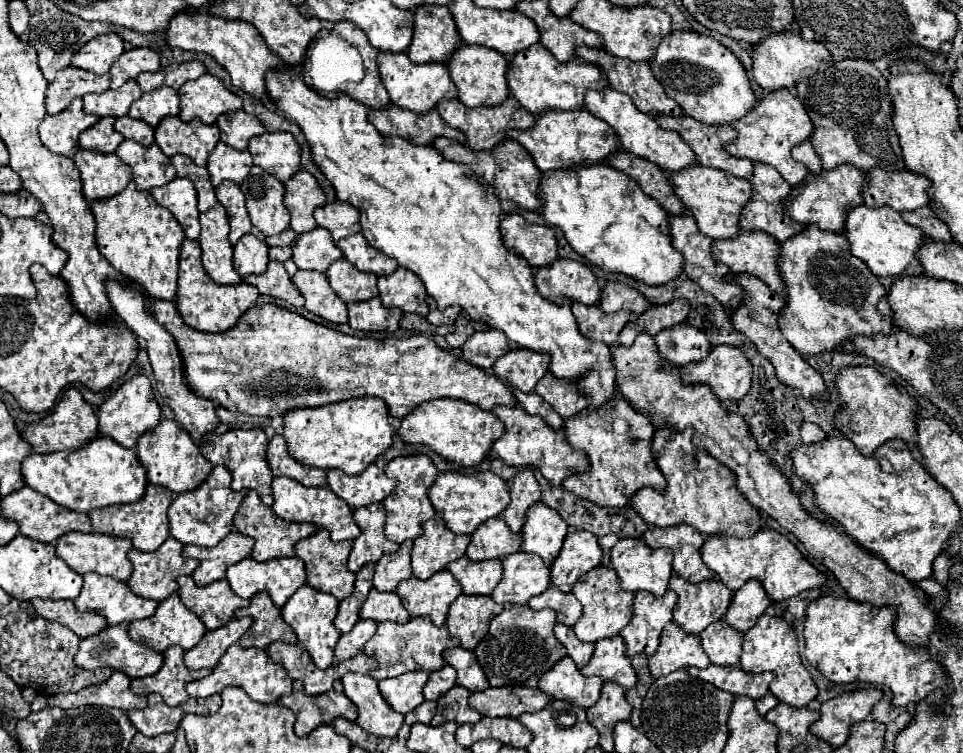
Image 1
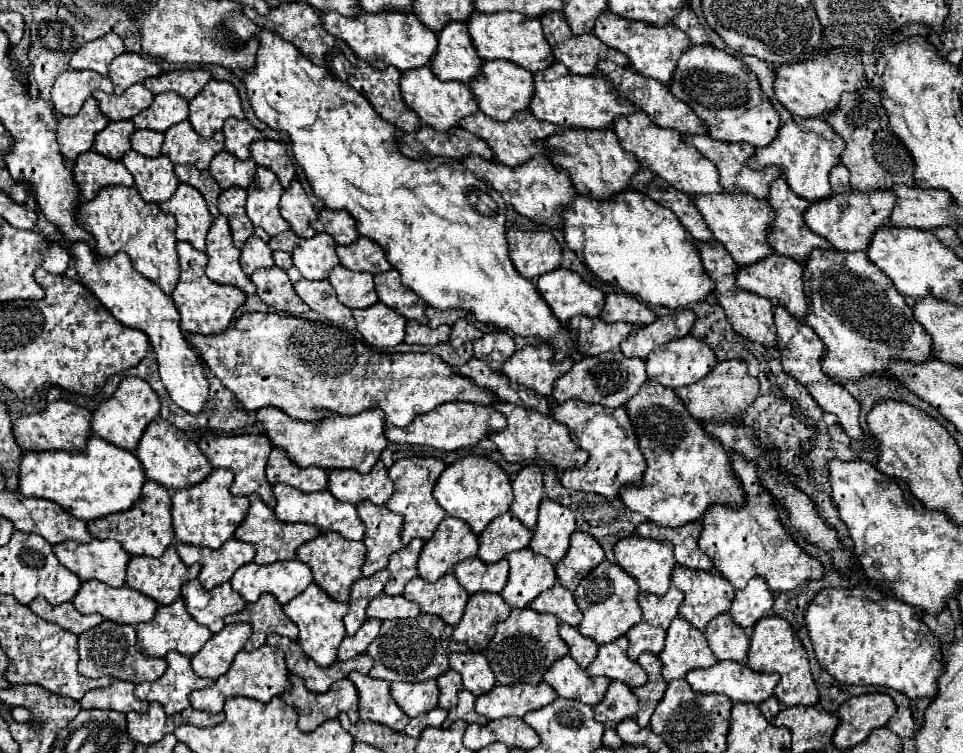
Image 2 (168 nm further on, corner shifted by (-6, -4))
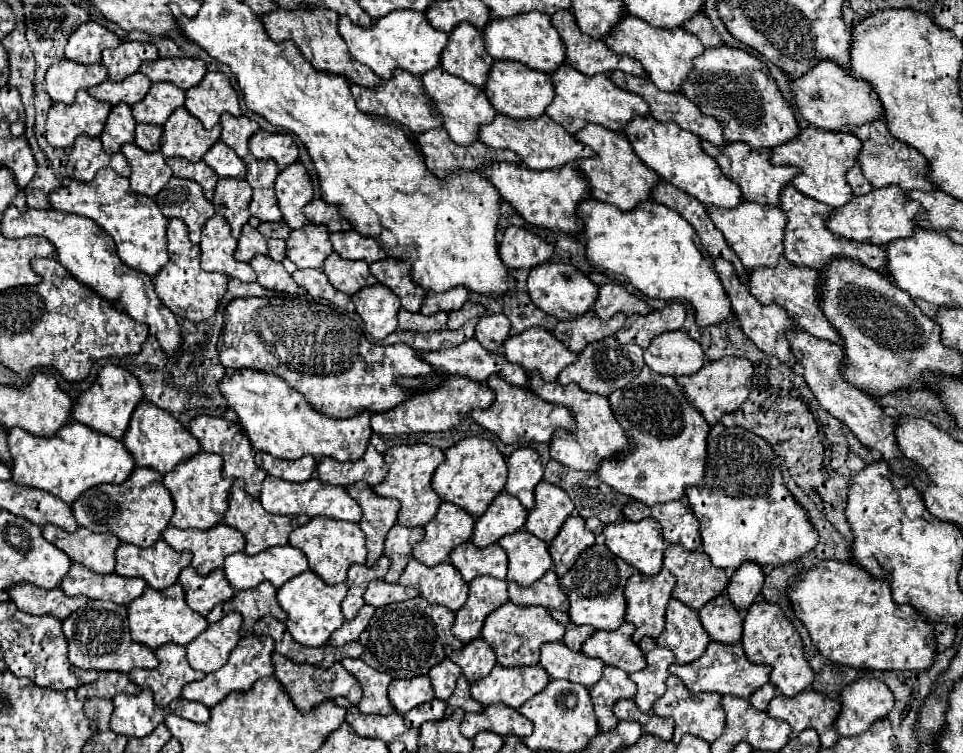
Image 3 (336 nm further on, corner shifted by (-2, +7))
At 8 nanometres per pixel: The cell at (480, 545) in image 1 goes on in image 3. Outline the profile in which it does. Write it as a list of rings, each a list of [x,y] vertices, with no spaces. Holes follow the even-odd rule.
[[[499,493],[487,511],[477,519],[471,541],[477,547],[497,543],[503,535],[523,529],[527,513],[529,511],[519,503],[519,499],[511,497],[509,493]]]

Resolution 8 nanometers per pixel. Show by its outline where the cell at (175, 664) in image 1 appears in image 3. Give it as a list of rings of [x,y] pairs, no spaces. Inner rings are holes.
[[[161,645],[155,653],[159,665],[151,671],[133,669],[129,673],[129,679],[141,689],[151,689],[155,697],[155,705],[159,707],[167,707],[171,701],[179,699],[187,683],[205,677],[205,673],[189,667],[185,657],[185,647]]]

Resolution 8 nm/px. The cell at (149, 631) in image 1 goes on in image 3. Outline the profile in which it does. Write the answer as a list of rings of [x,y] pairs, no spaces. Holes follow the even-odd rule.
[[[175,583],[175,585],[171,585],[163,591],[155,591],[151,587],[145,587],[143,595],[139,595],[129,605],[129,631],[131,631],[131,637],[141,645],[149,645],[151,649],[157,649],[165,643],[187,645],[199,633],[203,633],[207,627],[209,627],[207,619],[203,615],[191,611],[189,605],[185,603],[185,591],[179,583]]]

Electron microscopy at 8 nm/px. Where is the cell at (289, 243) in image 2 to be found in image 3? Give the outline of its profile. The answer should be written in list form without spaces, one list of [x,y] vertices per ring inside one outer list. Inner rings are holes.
[[[281,219],[281,221],[275,221],[275,223],[261,223],[259,225],[259,231],[269,239],[269,237],[277,237],[277,239],[287,239],[291,229],[289,225]]]

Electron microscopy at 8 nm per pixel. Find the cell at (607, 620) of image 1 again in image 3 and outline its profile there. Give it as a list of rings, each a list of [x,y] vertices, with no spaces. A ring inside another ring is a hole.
[[[595,543],[589,549],[585,549],[575,565],[559,579],[559,587],[569,597],[569,617],[575,625],[593,625],[595,629],[613,631],[619,625],[623,625],[625,617],[625,597],[623,589],[627,579],[635,573],[635,569],[613,555],[603,543]]]

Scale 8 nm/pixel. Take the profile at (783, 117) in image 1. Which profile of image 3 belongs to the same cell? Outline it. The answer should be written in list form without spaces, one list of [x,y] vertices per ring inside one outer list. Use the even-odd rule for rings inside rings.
[[[807,127],[795,141],[779,145],[771,153],[775,165],[795,165],[801,167],[801,177],[793,179],[793,187],[819,203],[825,203],[833,209],[847,205],[853,199],[853,191],[845,181],[845,173],[857,163],[857,155],[863,143],[853,133],[833,133],[815,127]]]

